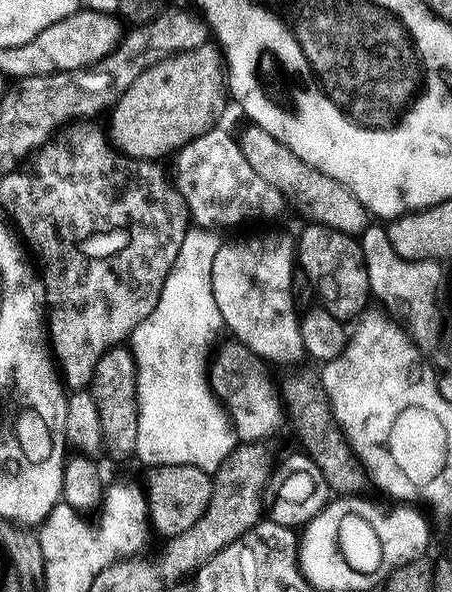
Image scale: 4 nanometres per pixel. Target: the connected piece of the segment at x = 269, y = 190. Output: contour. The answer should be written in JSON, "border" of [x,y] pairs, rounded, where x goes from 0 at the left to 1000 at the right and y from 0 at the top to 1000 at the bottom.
{"border":[[[482,213],[469,215],[447,230],[434,231],[429,238],[414,240],[396,252],[389,264],[394,274],[385,311],[409,348],[416,350],[427,377],[447,389],[482,389],[478,385],[487,382],[522,382],[566,361],[593,368],[619,363],[628,348],[633,350],[628,328],[562,289],[562,284],[546,275],[544,264],[535,262],[529,238],[515,228],[511,231],[500,221],[487,218],[489,215]]]}

